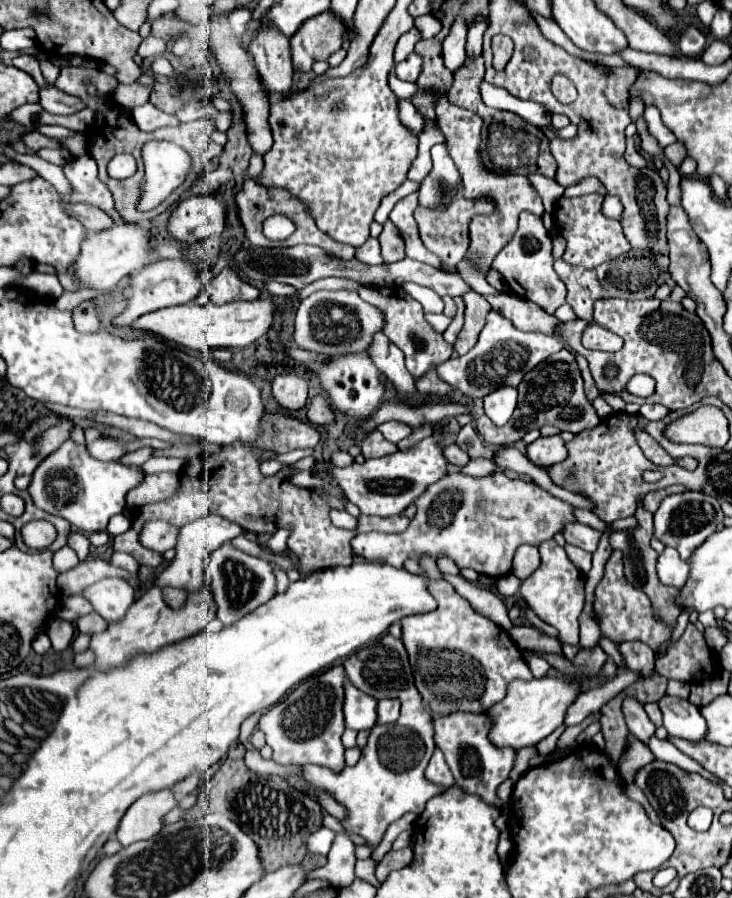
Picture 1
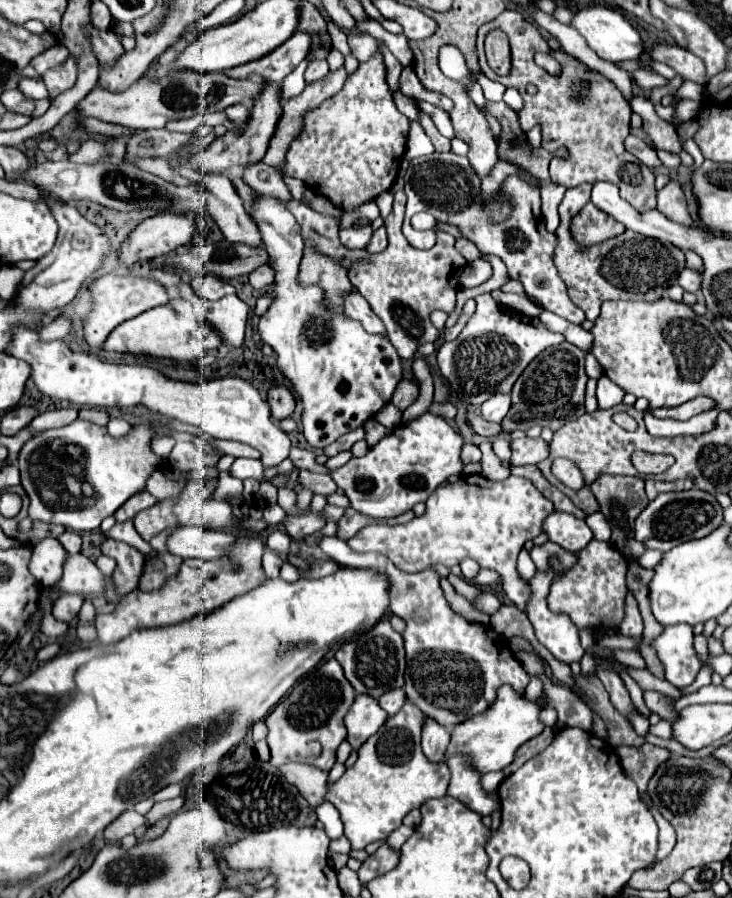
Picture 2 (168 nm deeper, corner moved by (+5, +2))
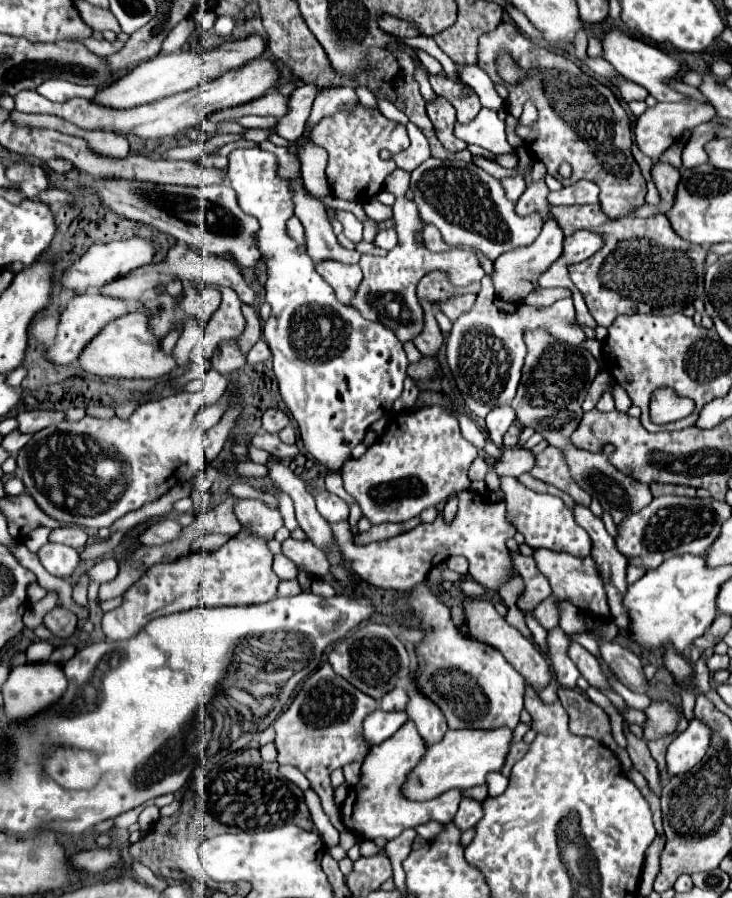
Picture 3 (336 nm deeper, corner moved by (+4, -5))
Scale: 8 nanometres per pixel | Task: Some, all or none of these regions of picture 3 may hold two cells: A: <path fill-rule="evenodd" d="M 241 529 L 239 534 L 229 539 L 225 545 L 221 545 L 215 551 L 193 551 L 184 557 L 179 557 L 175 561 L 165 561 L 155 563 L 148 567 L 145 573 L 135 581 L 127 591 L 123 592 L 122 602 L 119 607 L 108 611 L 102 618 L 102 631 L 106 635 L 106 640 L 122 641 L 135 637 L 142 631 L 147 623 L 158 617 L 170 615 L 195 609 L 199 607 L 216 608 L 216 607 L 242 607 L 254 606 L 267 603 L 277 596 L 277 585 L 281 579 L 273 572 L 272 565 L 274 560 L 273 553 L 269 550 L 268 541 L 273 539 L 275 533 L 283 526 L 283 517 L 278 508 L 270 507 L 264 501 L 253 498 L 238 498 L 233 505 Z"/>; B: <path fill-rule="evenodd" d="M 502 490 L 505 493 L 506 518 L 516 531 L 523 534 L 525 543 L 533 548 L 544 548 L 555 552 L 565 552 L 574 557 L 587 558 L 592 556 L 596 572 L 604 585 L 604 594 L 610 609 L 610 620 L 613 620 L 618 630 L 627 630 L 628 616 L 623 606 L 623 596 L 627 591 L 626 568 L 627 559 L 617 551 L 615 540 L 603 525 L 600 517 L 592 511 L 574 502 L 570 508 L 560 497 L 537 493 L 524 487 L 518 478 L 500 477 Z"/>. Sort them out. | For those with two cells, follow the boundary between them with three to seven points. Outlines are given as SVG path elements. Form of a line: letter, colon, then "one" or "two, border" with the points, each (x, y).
A: one
B: two, border (572, 508), (574, 520), (591, 541), (592, 555)

